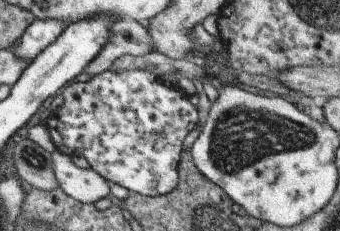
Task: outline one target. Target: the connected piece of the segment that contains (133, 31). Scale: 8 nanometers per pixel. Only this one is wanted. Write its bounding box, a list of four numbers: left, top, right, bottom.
[85,19,155,76]

